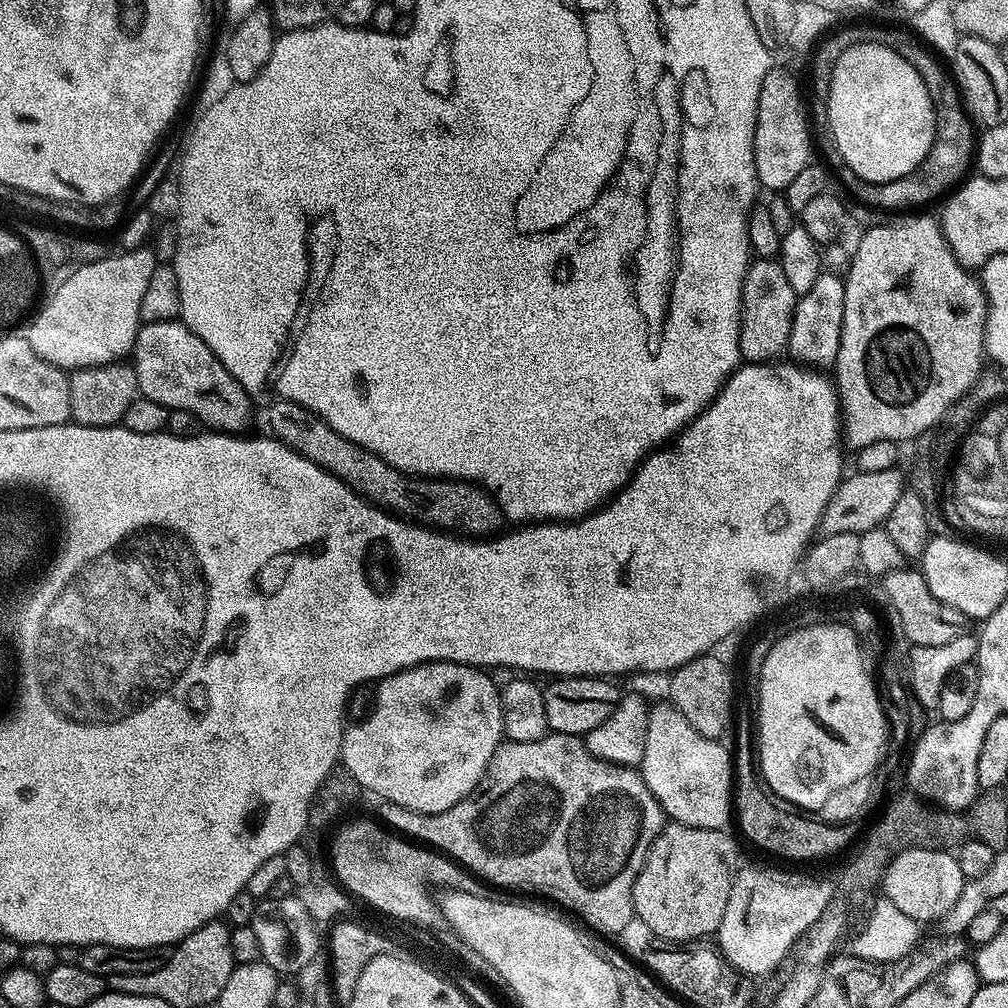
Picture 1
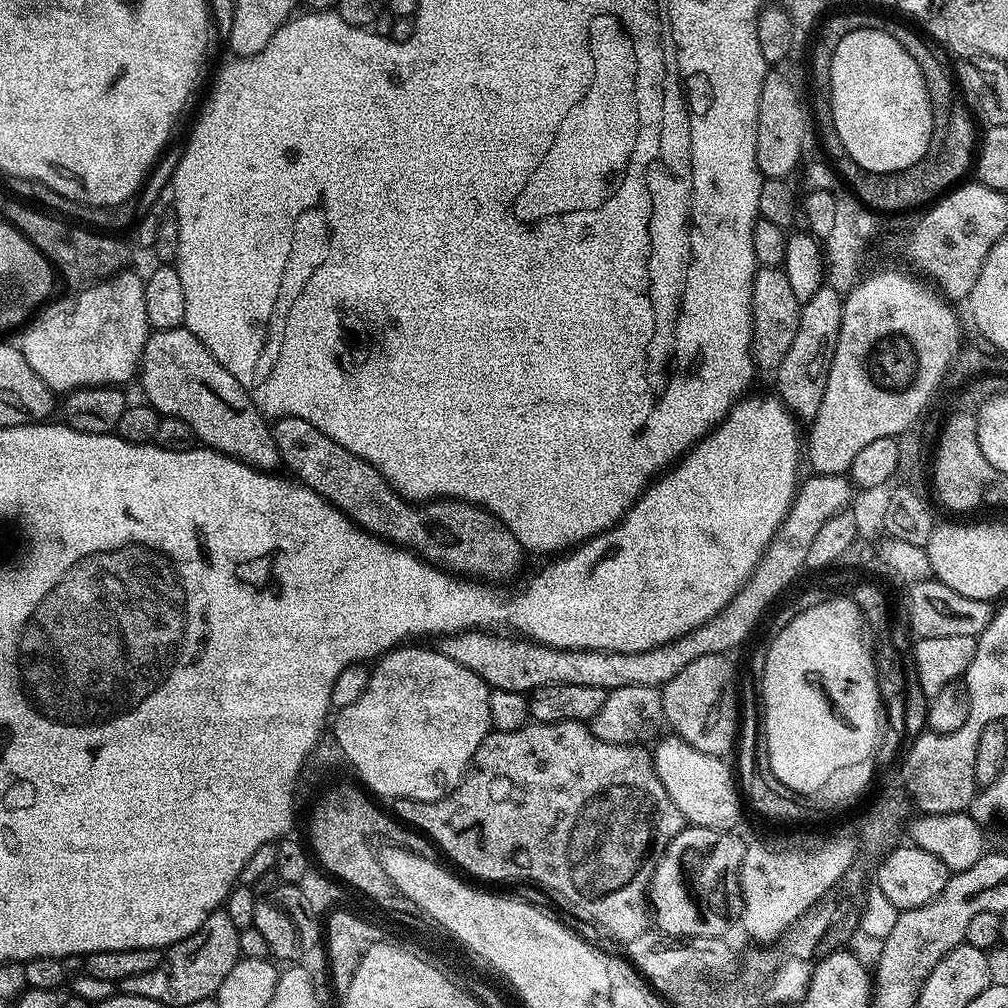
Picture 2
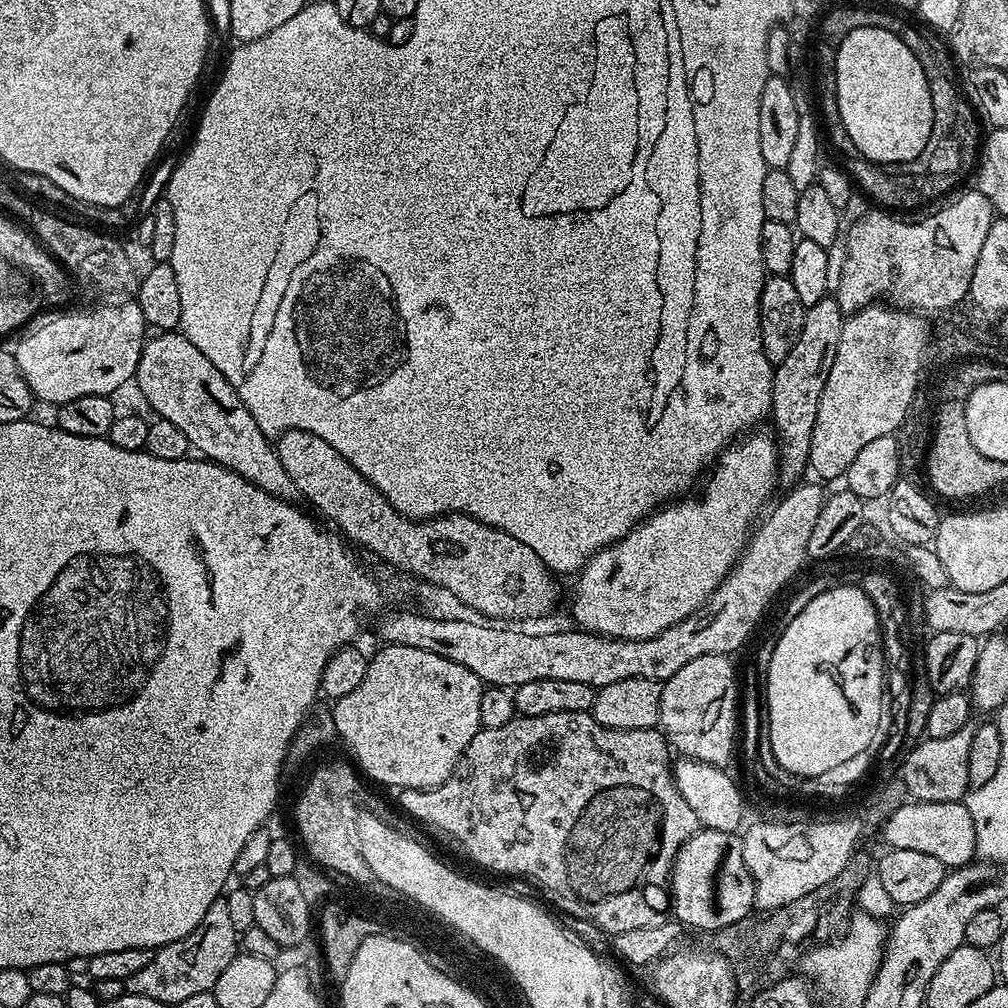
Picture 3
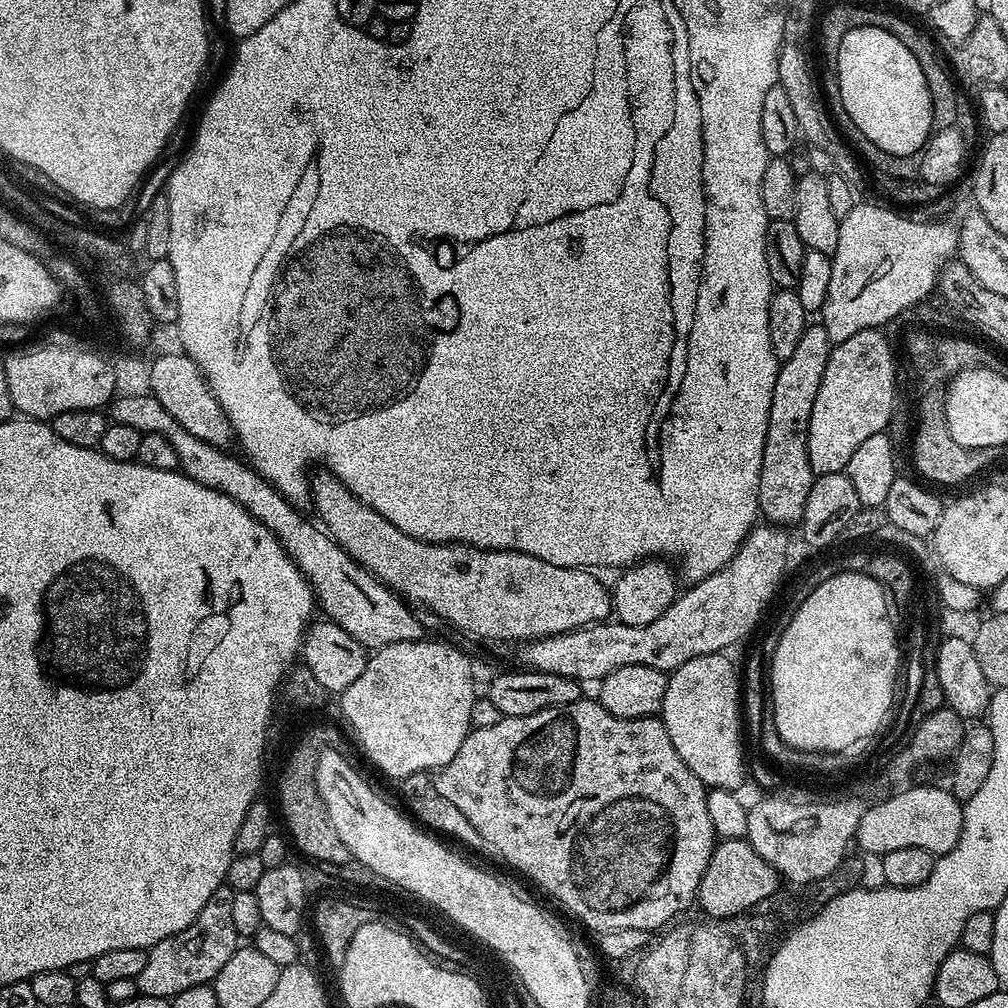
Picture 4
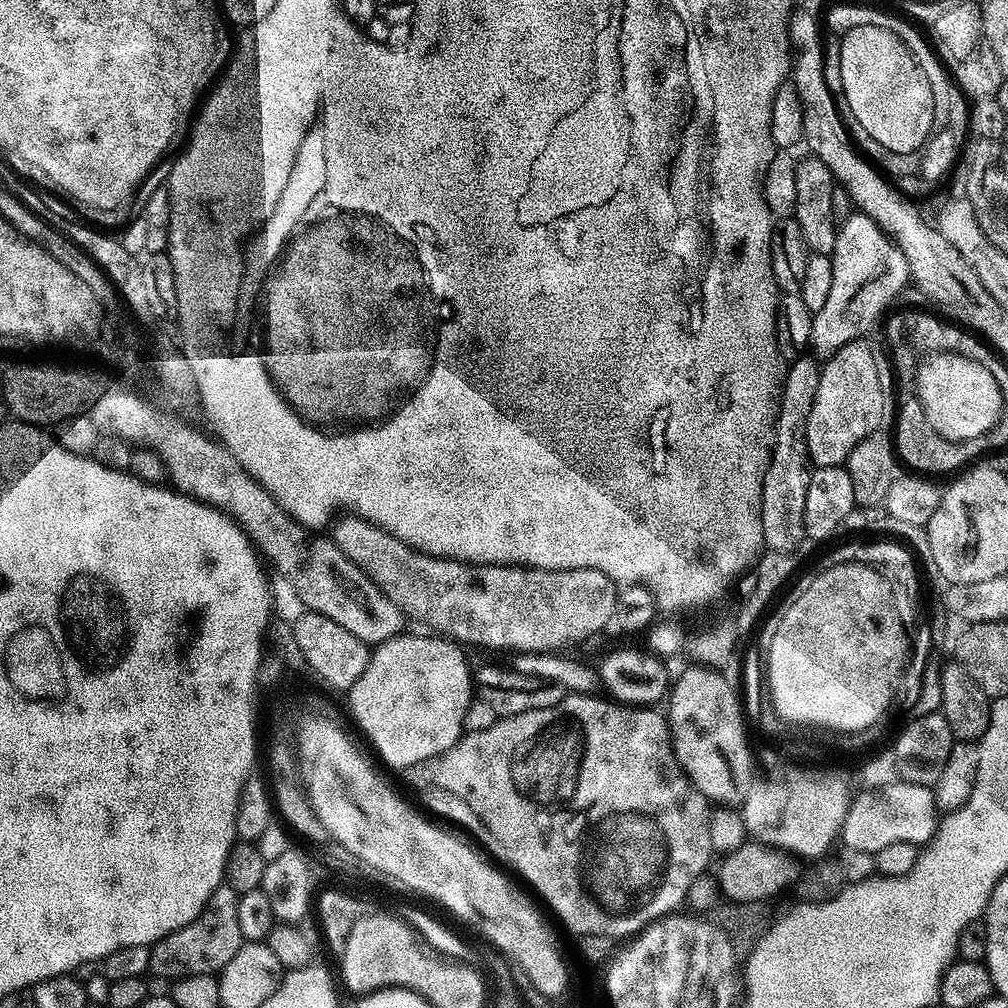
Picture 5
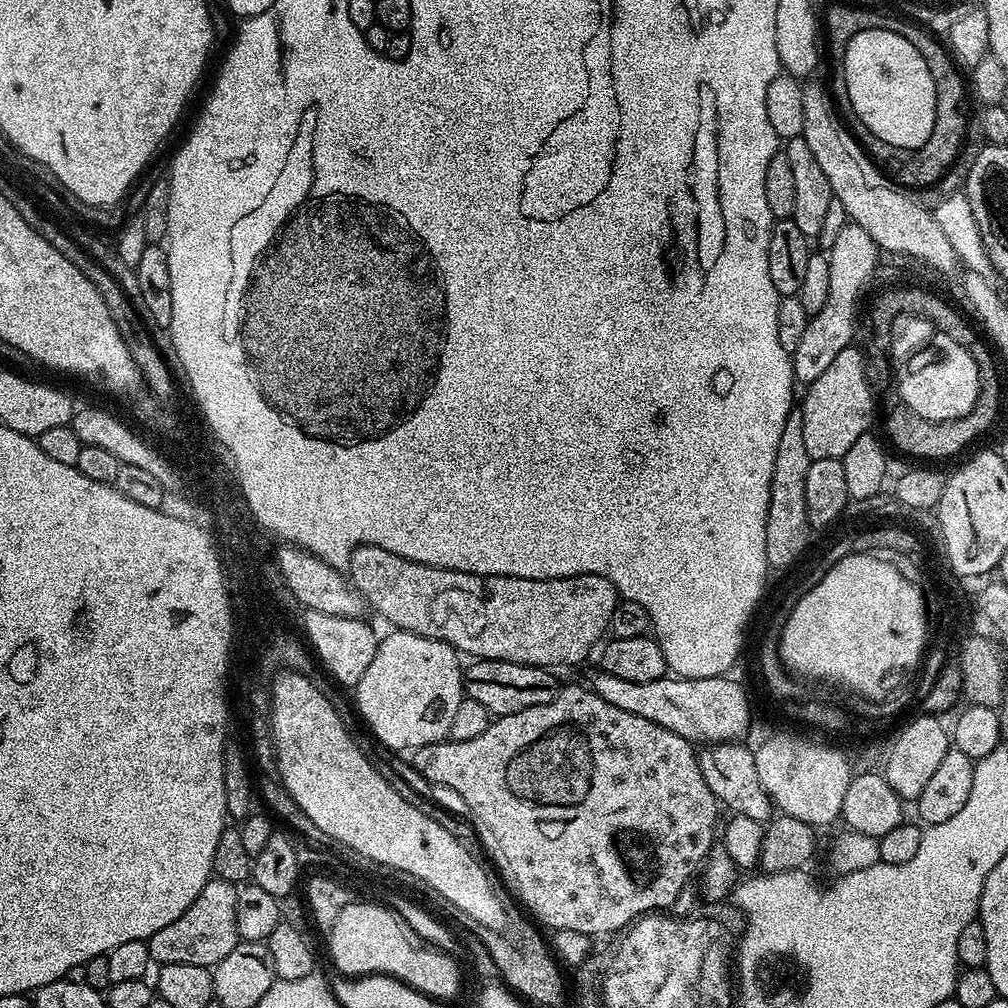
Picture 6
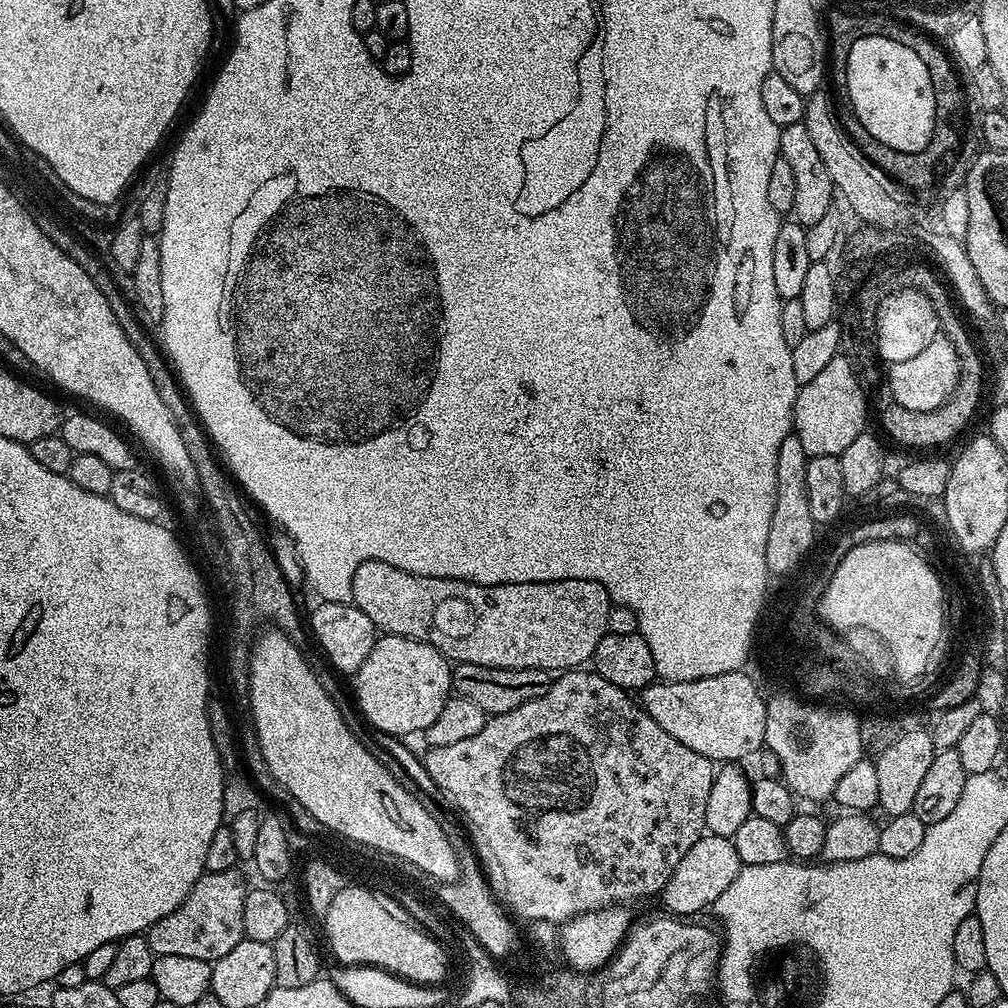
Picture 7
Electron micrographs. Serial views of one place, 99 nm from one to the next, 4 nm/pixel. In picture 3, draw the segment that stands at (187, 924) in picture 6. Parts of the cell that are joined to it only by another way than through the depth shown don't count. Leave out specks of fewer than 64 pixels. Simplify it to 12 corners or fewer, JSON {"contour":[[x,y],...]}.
{"contour":[[223,898],[155,949],[128,992],[166,1006],[215,989],[238,954]]}

